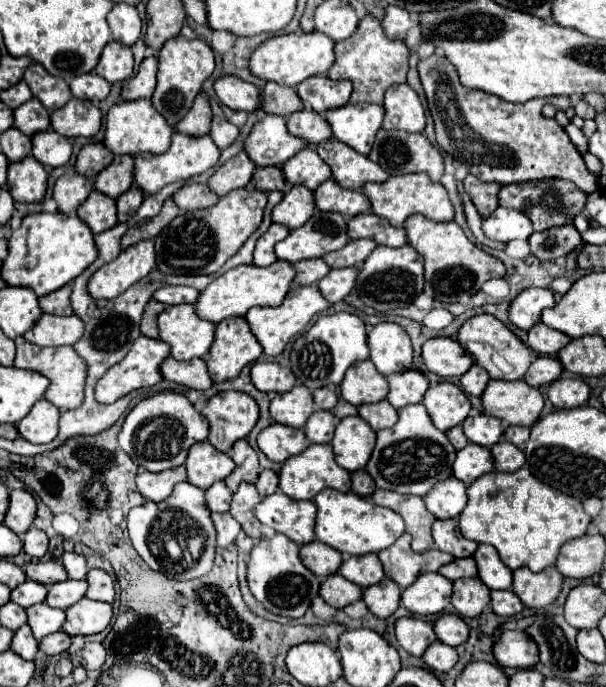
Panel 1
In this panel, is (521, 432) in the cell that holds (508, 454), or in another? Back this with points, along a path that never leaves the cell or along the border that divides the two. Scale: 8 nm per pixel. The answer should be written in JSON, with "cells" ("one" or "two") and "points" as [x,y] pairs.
{"cells":"two","points":[[503,439],[507,440],[507,442],[514,444],[515,446],[517,446],[517,448],[520,448],[522,451],[524,451]]}

